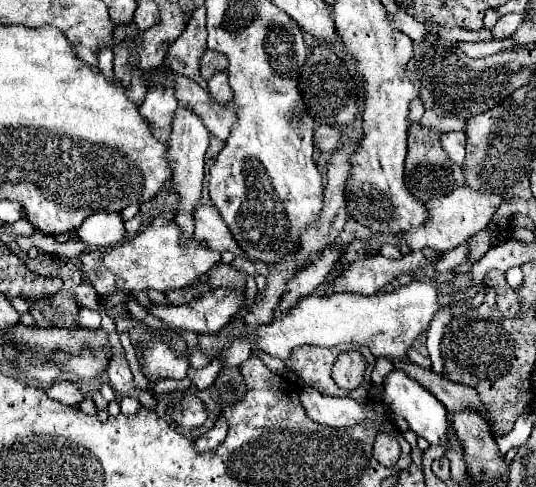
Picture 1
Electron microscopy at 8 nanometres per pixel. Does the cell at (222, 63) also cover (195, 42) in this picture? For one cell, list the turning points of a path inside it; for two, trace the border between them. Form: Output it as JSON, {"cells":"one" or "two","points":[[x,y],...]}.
{"cells":"two","points":[[207,49],[205,49],[204,57],[201,57],[200,64],[200,74],[202,75],[202,78],[205,81],[207,81]]}

